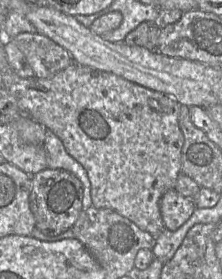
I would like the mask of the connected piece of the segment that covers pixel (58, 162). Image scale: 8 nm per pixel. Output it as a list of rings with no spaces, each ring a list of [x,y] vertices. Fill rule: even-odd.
[[[46,131],[44,147],[47,153],[47,168],[64,169],[73,173],[83,186],[83,210],[91,207],[91,184],[84,167],[69,155],[62,141],[51,131]]]

